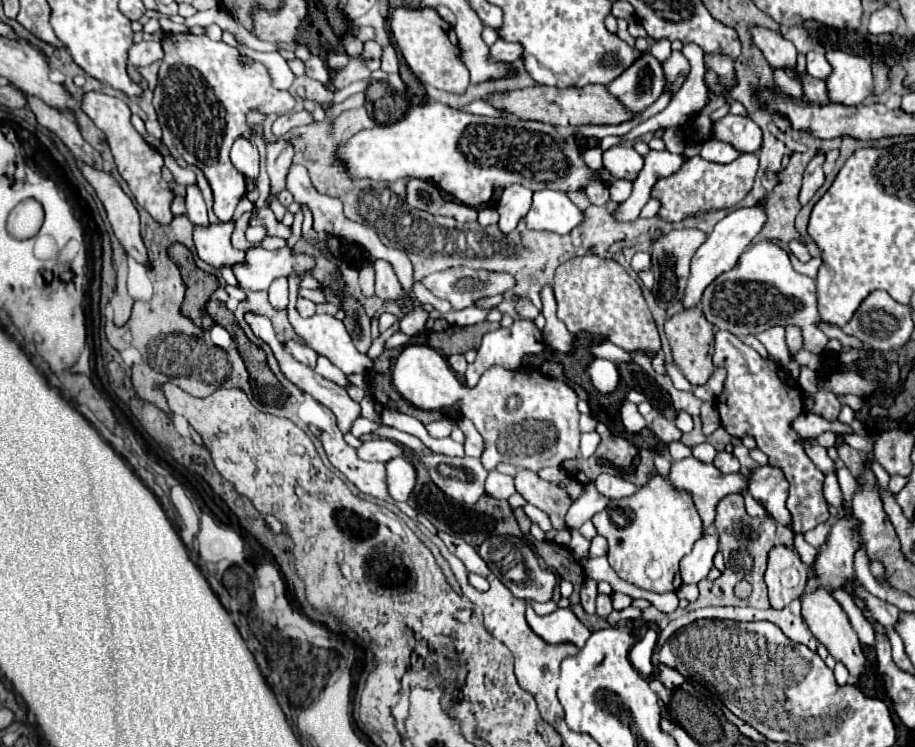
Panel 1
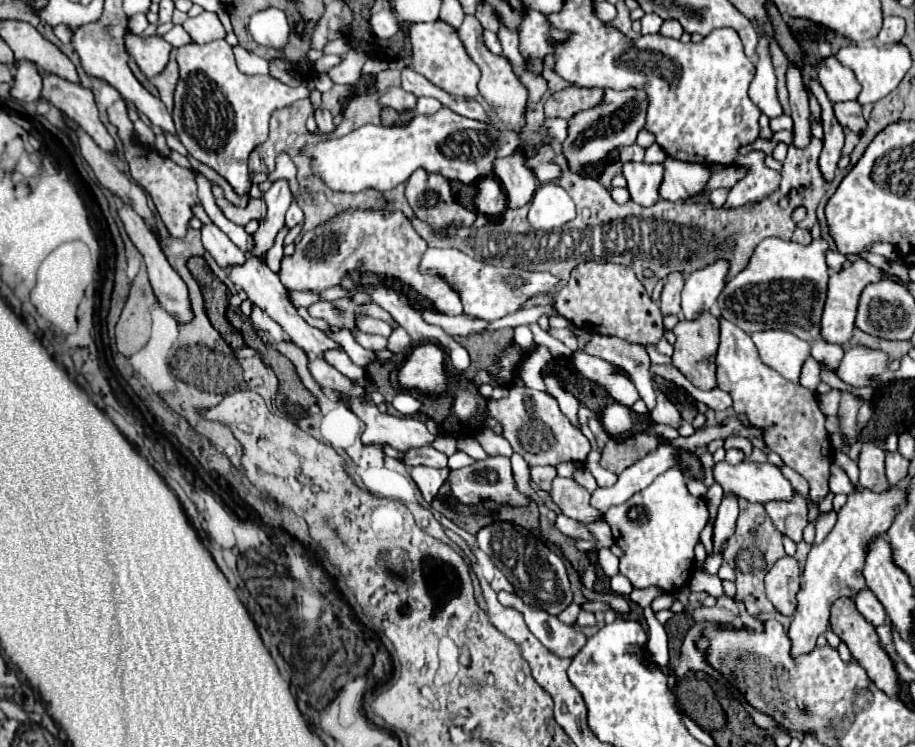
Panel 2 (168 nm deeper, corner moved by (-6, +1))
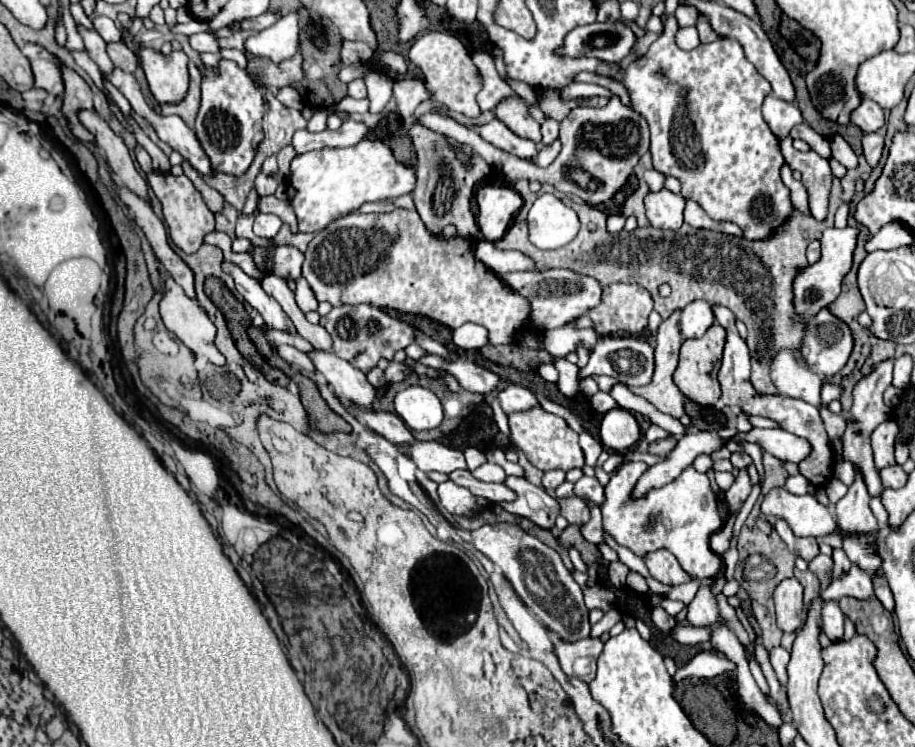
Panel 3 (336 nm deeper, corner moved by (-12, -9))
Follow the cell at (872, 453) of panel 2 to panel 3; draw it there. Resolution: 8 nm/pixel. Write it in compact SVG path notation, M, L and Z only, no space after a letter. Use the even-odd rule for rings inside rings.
M894 420L882 422L872 432L872 450L874 450L876 468L886 468L886 466L896 464L896 460L894 460L896 436L898 436L898 424Z

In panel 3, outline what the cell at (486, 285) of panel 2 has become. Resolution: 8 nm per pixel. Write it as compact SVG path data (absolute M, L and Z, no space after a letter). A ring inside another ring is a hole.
M550 268L542 272L514 272L514 274L498 274L498 276L502 276L502 280L510 284L510 288L518 288L518 292L522 292L522 296L530 300L532 304L530 320L534 320L534 324L538 324L538 328L542 330L558 328L568 322L574 322L576 318L586 314L590 308L598 306L602 300L600 282L592 276L578 274L572 270Z

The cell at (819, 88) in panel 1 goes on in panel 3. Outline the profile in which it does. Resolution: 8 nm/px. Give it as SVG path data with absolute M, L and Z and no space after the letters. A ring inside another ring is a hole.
M878 132L874 134L864 134L862 138L862 148L864 148L864 156L868 160L868 164L874 168L882 156L882 148L884 148L884 136L880 136Z

